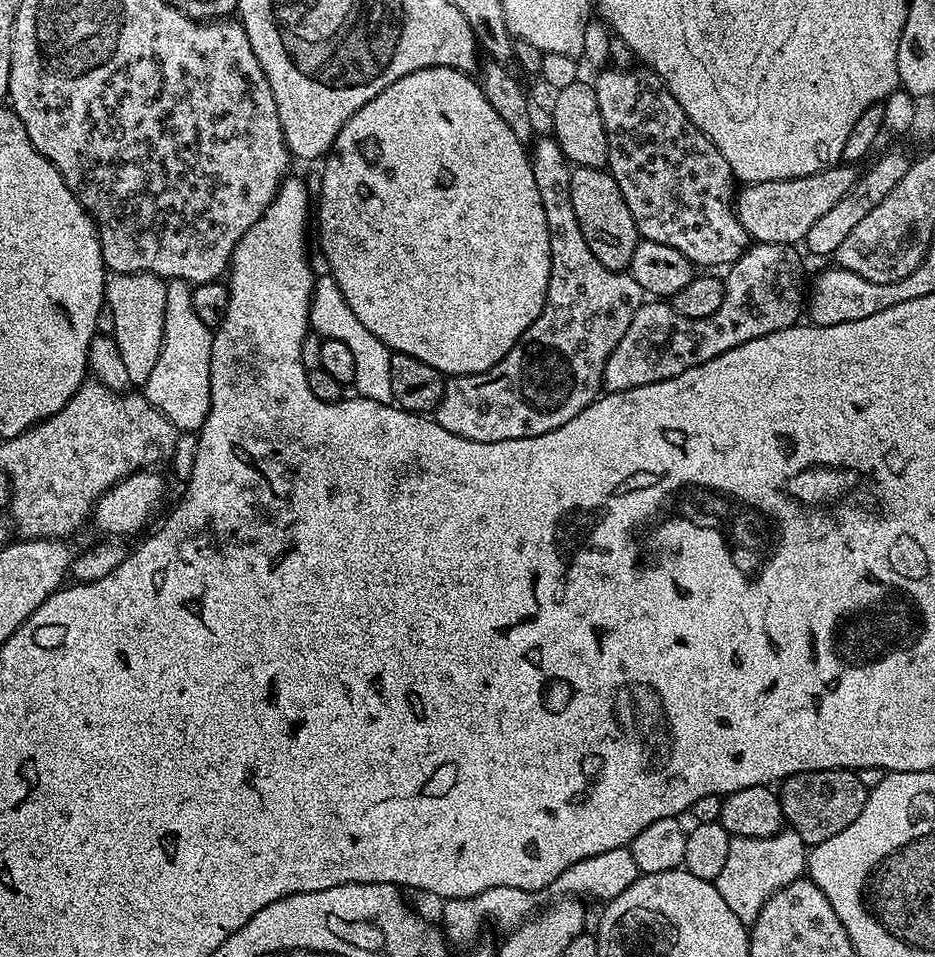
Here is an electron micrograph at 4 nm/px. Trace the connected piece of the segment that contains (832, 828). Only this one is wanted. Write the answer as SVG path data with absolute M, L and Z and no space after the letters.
M831 768L799 772L786 777L779 785L780 809L787 827L800 835L805 846L815 846L826 842L826 838L834 838L834 834L842 834L862 814L870 789L856 776L859 775L851 768Z

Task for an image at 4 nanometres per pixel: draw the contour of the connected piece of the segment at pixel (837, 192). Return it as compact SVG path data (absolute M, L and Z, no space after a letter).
M841 162L802 178L745 183L737 191L734 201L738 222L742 222L746 234L755 243L799 245L810 226L850 194L858 175L857 169L852 168L855 167L851 163Z

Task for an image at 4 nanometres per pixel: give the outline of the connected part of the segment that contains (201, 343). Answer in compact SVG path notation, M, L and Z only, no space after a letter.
M169 287L162 350L142 395L176 428L177 433L199 433L210 406L210 352L213 329L194 314L192 294L187 287Z

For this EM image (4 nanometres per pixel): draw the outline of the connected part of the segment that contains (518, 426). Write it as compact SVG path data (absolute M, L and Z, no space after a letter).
M551 135L537 139L530 148L532 173L538 186L538 198L542 198L542 210L546 210L546 226L550 233L550 282L546 290L544 308L538 318L518 338L518 342L490 370L450 376L445 379L442 402L438 402L434 419L442 430L470 442L506 442L518 438L534 438L550 430L558 430L574 414L586 410L601 395L604 367L618 342L630 330L634 314L646 303L646 293L627 272L611 272L586 246L578 218L574 218L574 206L570 202L570 178L572 168L562 154L558 142Z

